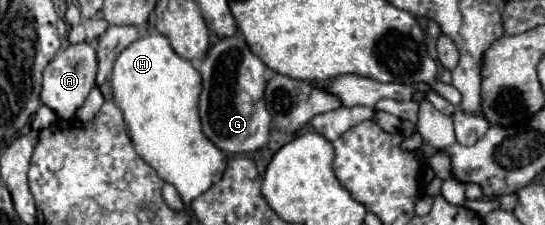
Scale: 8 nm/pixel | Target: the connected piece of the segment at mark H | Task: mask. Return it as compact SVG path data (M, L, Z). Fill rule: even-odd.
M149 32L129 44L115 60L111 86L113 100L123 110L127 132L137 154L161 180L177 188L185 206L221 180L227 158L205 138L199 120L201 74L189 60L173 52L165 36Z

